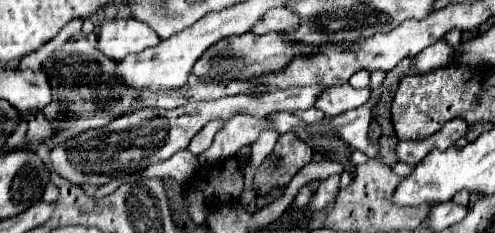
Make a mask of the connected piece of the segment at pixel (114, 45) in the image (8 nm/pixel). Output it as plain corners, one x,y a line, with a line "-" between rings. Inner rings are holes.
111,19
101,23
97,33
97,49
109,59
123,59
129,53
139,53
157,45
157,33
135,19

